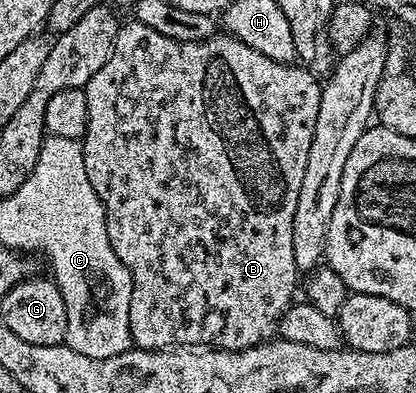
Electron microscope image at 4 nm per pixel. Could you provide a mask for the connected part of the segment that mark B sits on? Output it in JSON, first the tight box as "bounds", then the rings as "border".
{"bounds":[82,19,321,349],"border":[[[135,19],[121,24],[110,59],[102,63],[94,79],[83,87],[88,122],[82,144],[90,187],[94,187],[100,206],[104,208],[110,247],[130,278],[130,335],[135,348],[166,349],[175,343],[180,347],[249,349],[277,336],[280,320],[294,303],[295,297],[292,296],[298,293],[298,270],[294,263],[294,210],[298,207],[298,191],[302,188],[302,175],[310,155],[310,139],[314,139],[321,88],[316,74],[309,69],[296,63],[283,65],[274,59],[266,59],[262,51],[246,47],[246,43],[236,37],[217,35],[204,41],[182,43],[178,39],[166,39],[166,35]]]}

